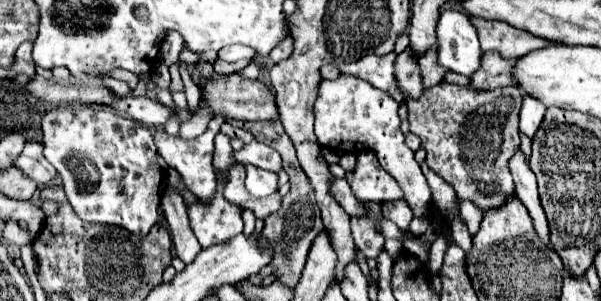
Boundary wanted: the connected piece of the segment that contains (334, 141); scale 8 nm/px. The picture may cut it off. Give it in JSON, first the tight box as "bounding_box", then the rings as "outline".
{"bounding_box":[314,74,432,216],"outline":[[[340,74],[336,80],[320,82],[318,98],[314,104],[314,116],[316,116],[314,132],[318,144],[334,150],[336,154],[360,154],[360,150],[376,152],[384,170],[388,170],[402,186],[404,200],[410,204],[414,216],[422,216],[424,212],[430,210],[432,192],[418,162],[414,160],[414,152],[404,144],[398,106],[400,104],[394,98],[374,88],[372,84],[356,76]]]}

